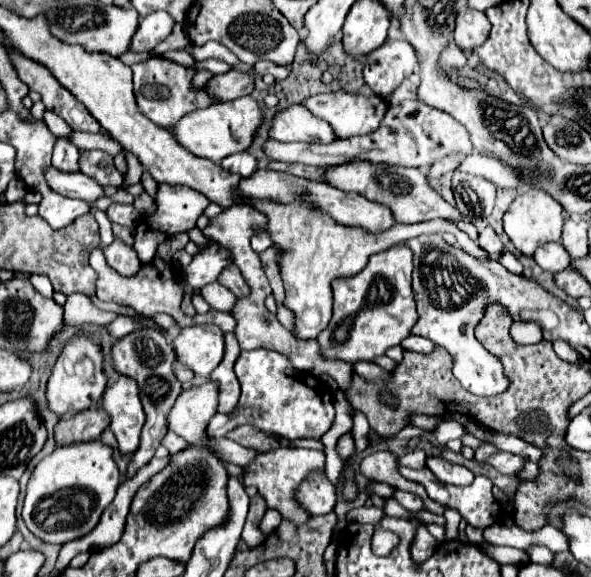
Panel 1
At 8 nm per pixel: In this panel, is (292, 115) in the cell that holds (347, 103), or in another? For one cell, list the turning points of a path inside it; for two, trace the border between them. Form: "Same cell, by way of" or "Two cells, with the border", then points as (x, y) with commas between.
Two cells, with the border (302, 104), (313, 116), (328, 122), (336, 138)

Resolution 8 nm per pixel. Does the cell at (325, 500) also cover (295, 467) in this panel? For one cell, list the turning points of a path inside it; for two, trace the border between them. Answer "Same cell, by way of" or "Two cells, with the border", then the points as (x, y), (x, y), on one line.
Two cells, with the border (310, 517), (310, 514), (306, 513), (305, 507), (296, 499), (297, 488), (308, 478), (309, 474), (325, 473)

